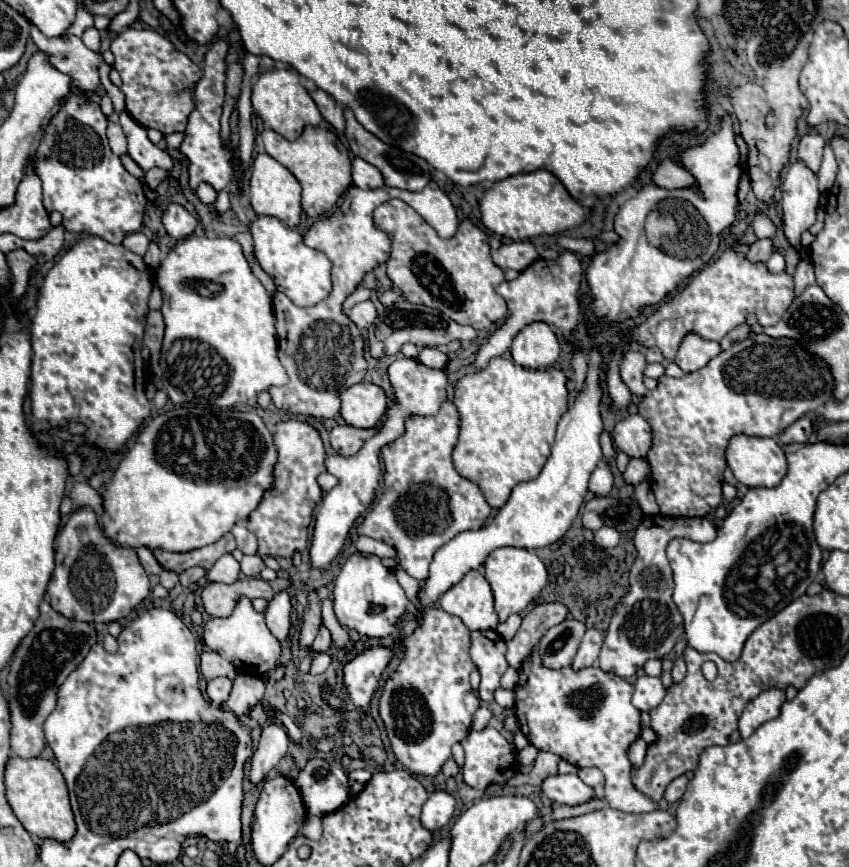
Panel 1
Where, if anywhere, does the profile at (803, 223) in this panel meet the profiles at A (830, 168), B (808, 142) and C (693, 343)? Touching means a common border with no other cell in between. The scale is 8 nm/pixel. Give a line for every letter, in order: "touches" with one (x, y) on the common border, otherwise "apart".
A: touches (818, 187)
B: touches (806, 167)
C: apart

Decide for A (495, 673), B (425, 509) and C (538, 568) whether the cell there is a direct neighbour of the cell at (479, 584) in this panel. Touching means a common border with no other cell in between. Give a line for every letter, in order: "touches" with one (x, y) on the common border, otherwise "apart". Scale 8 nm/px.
A: touches (483, 629)
B: apart
C: touches (492, 595)

